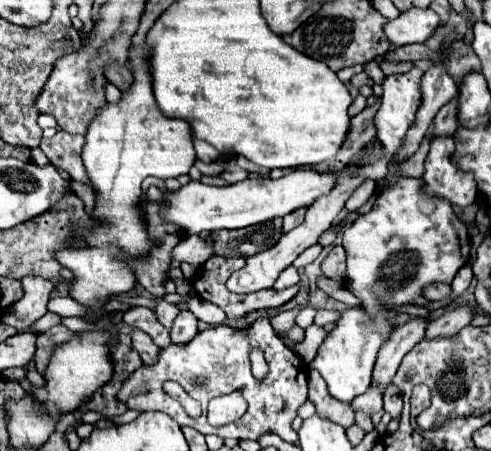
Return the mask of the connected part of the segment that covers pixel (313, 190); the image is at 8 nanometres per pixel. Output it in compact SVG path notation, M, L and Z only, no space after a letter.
M348 165L338 173L290 171L286 177L280 177L280 179L258 177L258 179L246 179L228 187L210 187L199 181L190 181L188 185L180 187L180 191L176 193L166 191L164 195L156 187L150 187L148 199L162 201L162 197L166 197L170 201L170 207L164 209L162 215L168 221L186 229L188 235L204 233L204 231L218 231L218 229L242 229L248 225L270 221L272 217L284 217L300 207L310 207L316 197L332 189L340 173L356 173L356 165Z

